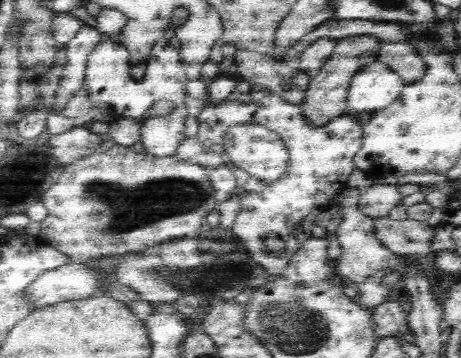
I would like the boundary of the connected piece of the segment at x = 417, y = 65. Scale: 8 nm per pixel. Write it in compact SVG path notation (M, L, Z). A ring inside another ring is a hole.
M382 44L380 62L387 64L404 81L404 84L414 84L426 76L426 62L410 52L404 44Z

